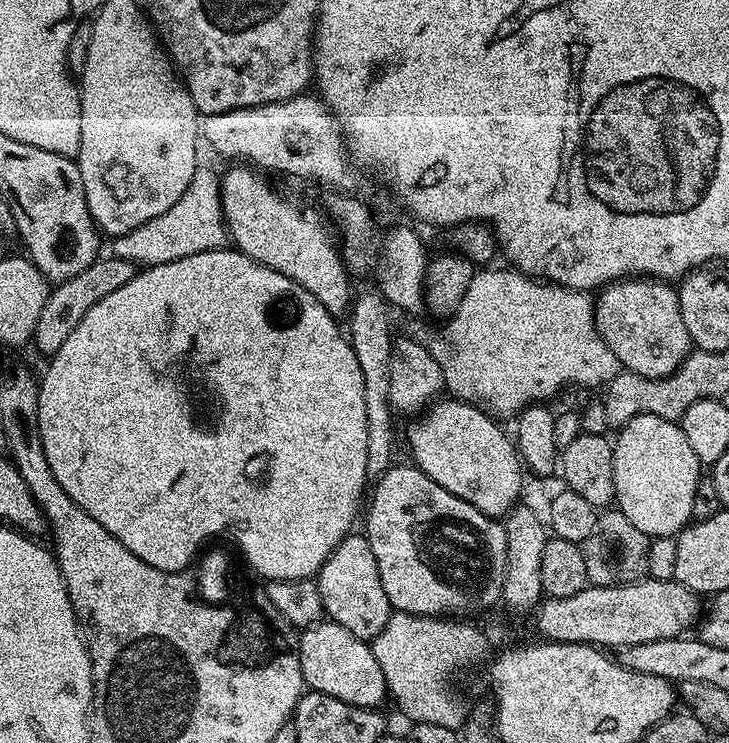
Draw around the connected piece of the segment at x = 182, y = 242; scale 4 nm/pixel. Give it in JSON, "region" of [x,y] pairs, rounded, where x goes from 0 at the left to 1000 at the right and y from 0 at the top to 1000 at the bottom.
{"region":[[[280,223],[270,225],[255,258],[228,287],[207,295],[192,306],[158,319],[152,343],[180,350],[195,358],[222,357],[228,353],[289,338],[300,338],[313,326],[311,301],[303,277],[303,238]]]}

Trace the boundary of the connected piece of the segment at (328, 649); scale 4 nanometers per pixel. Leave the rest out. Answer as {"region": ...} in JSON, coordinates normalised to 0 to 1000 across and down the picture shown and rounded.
{"region":[[[440,837],[410,852],[409,882],[417,919],[427,930],[464,939],[487,953],[523,952],[521,946],[534,935],[529,913],[520,899],[519,887],[501,863],[486,859],[480,848],[454,837]]]}

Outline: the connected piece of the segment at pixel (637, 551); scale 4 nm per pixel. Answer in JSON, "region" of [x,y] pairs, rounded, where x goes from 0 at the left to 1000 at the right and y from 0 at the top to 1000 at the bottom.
{"region":[[[834,686],[819,693],[818,707],[809,724],[800,729],[807,783],[815,791],[841,791],[855,786],[872,786],[890,774],[889,752],[894,748],[896,728],[859,692]]]}

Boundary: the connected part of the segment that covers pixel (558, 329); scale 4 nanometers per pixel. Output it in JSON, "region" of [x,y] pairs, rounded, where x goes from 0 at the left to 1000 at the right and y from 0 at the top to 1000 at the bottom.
{"region":[[[680,359],[652,367],[643,389],[634,397],[632,409],[613,432],[616,436],[609,459],[586,459],[593,480],[604,486],[609,499],[610,524],[624,537],[657,540],[682,561],[708,563],[731,544],[752,541],[761,528],[771,526],[778,517],[797,517],[801,522],[812,522],[816,517],[829,520],[852,501],[850,483],[842,471],[837,471],[818,441],[818,405],[807,393],[742,380],[712,363],[695,366],[691,361]]]}

